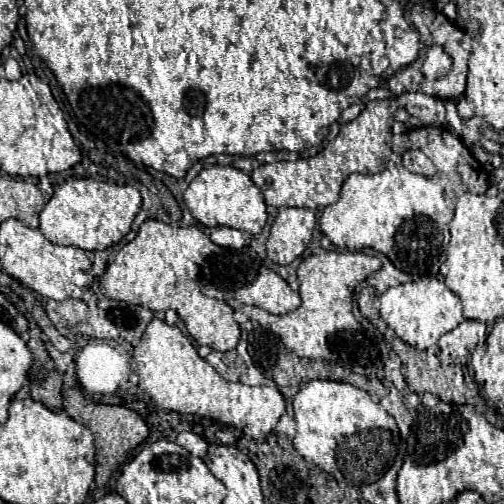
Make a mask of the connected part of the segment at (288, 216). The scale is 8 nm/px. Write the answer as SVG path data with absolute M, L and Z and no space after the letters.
M281 207L267 239L267 255L279 265L299 257L311 241L315 213L311 209Z

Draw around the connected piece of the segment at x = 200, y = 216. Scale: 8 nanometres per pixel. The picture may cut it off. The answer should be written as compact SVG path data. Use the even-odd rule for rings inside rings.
M213 165L205 167L183 191L185 205L189 207L191 215L201 221L205 227L219 227L227 225L245 233L259 233L267 223L267 205L263 201L261 191L251 181L251 177L231 165Z

